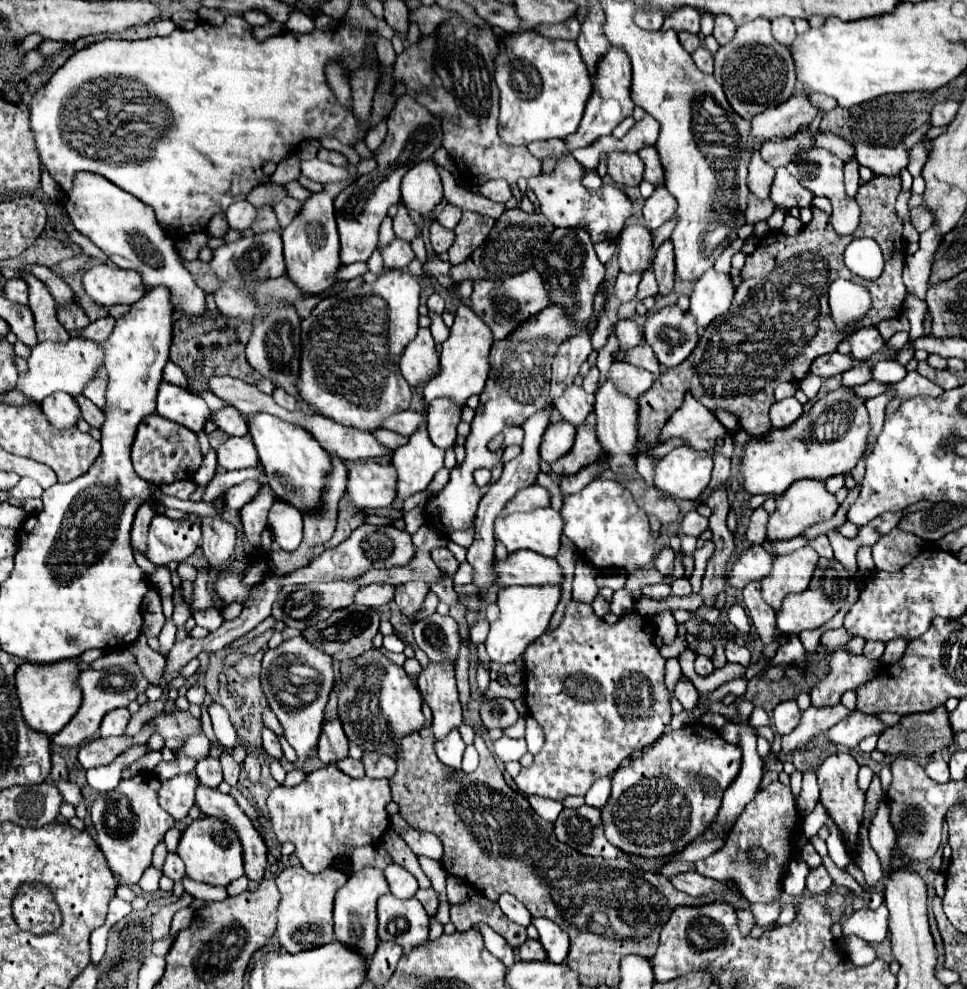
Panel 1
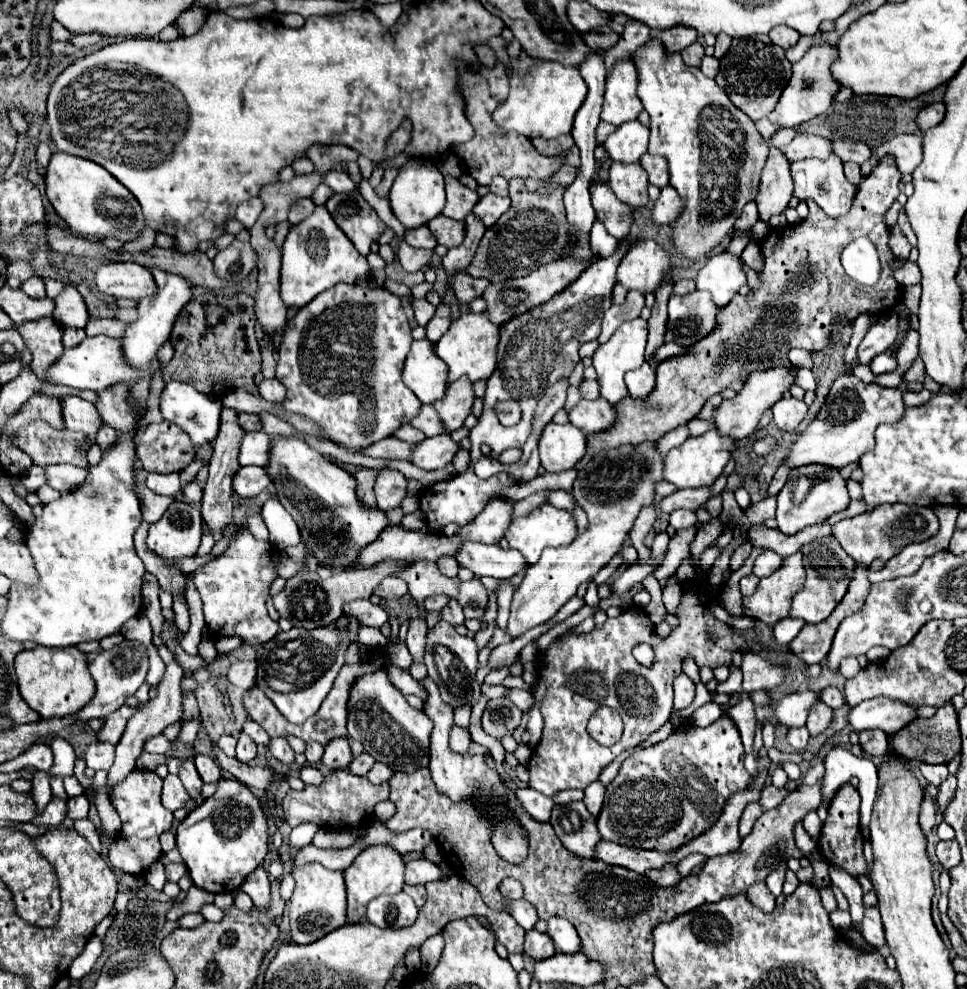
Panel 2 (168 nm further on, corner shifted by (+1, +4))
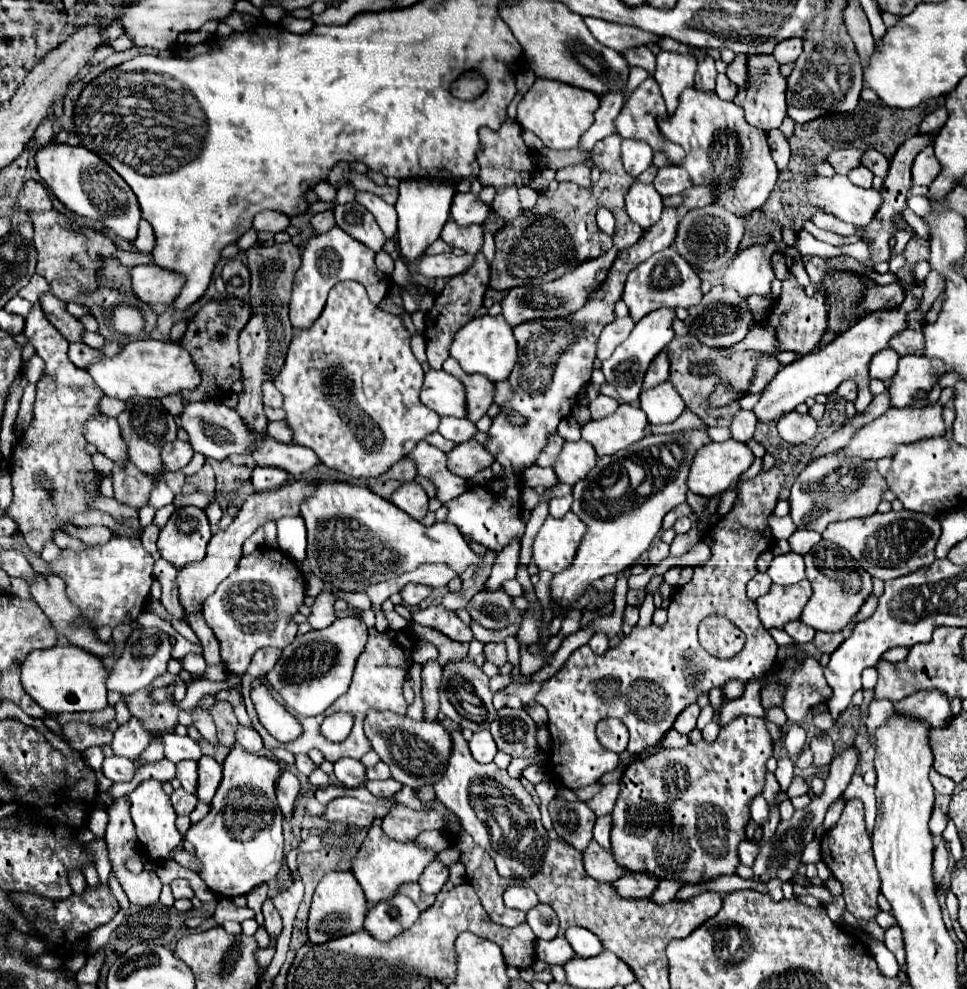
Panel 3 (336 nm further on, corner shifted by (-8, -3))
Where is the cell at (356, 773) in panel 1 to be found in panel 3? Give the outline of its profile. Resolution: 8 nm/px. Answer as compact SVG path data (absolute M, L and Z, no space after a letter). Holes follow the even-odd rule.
M382 761L376 763L374 767L366 769L366 779L370 779L370 781L374 781L374 779L386 779L386 777L390 777L390 769Z

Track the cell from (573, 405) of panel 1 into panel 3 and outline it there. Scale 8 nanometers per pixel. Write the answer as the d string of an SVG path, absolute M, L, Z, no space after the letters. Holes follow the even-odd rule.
M620 405L616 413L604 419L592 419L582 425L582 439L588 441L598 457L612 455L644 437L646 413L636 405Z

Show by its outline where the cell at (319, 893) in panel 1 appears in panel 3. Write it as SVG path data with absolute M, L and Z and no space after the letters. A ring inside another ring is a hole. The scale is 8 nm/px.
M330 871L326 873L312 897L310 917L308 917L308 939L310 943L326 943L332 939L338 939L342 935L350 935L354 931L360 931L366 917L366 897L362 895L362 887L358 887L358 881L350 871Z

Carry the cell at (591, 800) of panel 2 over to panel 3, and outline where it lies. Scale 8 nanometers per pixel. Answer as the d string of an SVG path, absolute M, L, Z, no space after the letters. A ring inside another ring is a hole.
M610 815L598 817L594 825L594 839L606 849L610 849L610 829L612 829L612 817Z

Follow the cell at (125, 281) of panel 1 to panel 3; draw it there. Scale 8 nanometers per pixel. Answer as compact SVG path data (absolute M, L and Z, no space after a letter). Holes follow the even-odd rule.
M138 265L130 269L132 291L144 303L172 305L174 297L182 289L182 275L162 271L156 265Z

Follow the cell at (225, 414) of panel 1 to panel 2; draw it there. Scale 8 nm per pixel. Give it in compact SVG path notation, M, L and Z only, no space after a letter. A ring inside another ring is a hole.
M239 414L239 424L245 432L251 432L251 430L261 430L263 428L263 422L261 422L261 416L257 414Z

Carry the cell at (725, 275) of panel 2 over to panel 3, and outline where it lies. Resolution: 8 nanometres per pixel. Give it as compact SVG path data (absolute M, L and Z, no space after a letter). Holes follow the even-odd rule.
M774 243L752 245L740 251L722 275L722 285L726 289L736 289L740 297L748 295L768 295L774 271L770 257L776 251Z

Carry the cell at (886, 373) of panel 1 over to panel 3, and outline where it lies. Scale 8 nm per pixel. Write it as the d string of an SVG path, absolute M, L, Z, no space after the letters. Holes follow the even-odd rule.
M890 349L880 351L870 361L870 377L880 379L880 381L888 381L896 373L898 359L900 359L900 355L896 351L890 351Z

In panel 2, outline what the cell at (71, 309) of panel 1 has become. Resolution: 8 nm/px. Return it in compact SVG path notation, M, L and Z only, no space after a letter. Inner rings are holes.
M65 328L63 332L63 346L73 348L85 338L85 330L75 330L75 328Z

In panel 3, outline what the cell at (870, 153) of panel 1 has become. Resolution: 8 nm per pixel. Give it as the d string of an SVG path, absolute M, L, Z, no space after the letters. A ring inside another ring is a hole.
M928 145L914 159L914 165L912 165L912 183L916 183L916 185L930 185L930 181L936 179L938 171L940 171L940 163L934 157L932 145Z

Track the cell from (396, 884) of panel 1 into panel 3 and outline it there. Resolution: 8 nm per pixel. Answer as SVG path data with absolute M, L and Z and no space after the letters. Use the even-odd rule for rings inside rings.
M434 861L424 869L424 873L418 879L418 885L422 887L424 893L436 895L442 889L442 885L446 883L446 879L448 879L448 867Z

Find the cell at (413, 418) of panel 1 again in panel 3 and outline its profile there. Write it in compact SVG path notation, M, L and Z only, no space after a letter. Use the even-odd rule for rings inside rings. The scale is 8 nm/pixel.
M442 417L438 431L442 433L442 437L454 443L464 443L472 439L472 435L476 433L476 425L466 423L466 419L458 419L458 417Z

